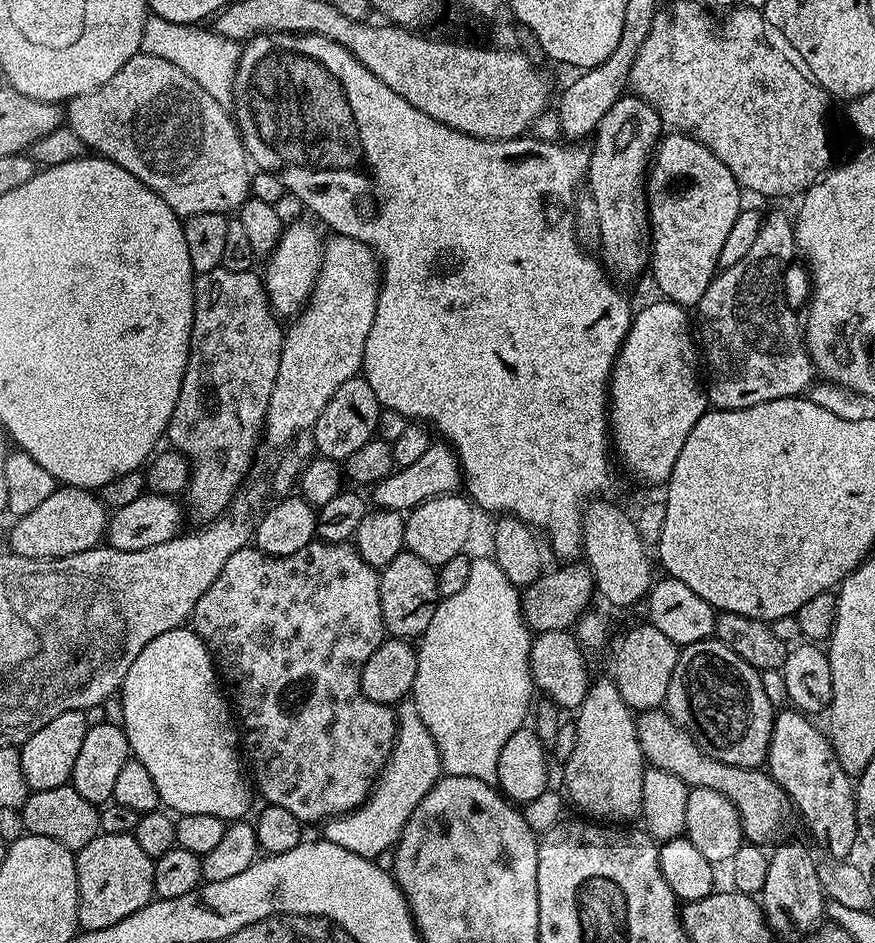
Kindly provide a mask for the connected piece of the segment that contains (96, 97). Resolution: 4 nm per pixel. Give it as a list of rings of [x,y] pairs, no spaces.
[[[145,52],[130,58],[130,62],[126,62],[126,66],[122,66],[122,70],[118,70],[118,74],[110,78],[110,82],[106,82],[106,86],[98,86],[98,90],[90,90],[90,94],[75,96],[73,100],[67,101],[66,124],[74,130],[74,134],[78,134],[78,138],[82,138],[85,149],[104,157],[105,160],[114,161],[118,166],[122,166],[122,170],[134,174],[138,182],[150,186],[150,190],[154,190],[154,194],[158,194],[158,198],[162,198],[162,202],[166,202],[166,206],[170,206],[170,210],[174,210],[181,218],[207,212],[232,214],[245,200],[249,199],[250,161],[247,152],[244,151],[244,144],[240,140],[240,132],[236,129],[233,113],[225,105],[214,102],[214,98],[210,98],[210,94],[206,94],[206,90],[202,90],[202,86],[198,86],[194,78],[182,74],[182,70],[178,70],[174,62],[166,62],[166,58],[154,58]]]

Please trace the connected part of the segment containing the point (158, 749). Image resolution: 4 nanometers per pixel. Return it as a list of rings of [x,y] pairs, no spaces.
[[[181,626],[166,630],[166,634],[158,634],[158,638],[154,638],[154,642],[150,642],[138,658],[134,658],[134,666],[126,670],[124,685],[118,693],[119,700],[124,711],[122,727],[131,755],[142,762],[150,778],[154,778],[161,805],[169,813],[181,816],[214,814],[214,818],[222,818],[226,822],[240,822],[247,817],[244,815],[248,811],[253,811],[254,784],[242,759],[242,736],[229,697],[222,691],[208,647],[191,627]]]

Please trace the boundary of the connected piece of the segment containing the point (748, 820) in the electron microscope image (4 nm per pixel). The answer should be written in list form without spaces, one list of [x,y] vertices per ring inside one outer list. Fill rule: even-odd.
[[[664,710],[641,711],[636,722],[636,733],[644,759],[651,767],[674,774],[674,778],[687,784],[689,789],[718,790],[718,794],[730,798],[740,815],[747,843],[767,846],[785,839],[784,831],[788,828],[788,819],[794,816],[794,809],[782,786],[778,786],[767,771],[730,766],[726,762],[718,762],[718,758],[710,758],[710,754],[701,750],[688,731],[673,722]]]

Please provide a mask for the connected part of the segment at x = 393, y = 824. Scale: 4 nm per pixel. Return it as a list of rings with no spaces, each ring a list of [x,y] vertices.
[[[412,699],[400,701],[395,713],[396,747],[393,748],[386,766],[380,771],[380,777],[377,778],[371,794],[359,808],[347,812],[345,816],[333,816],[322,824],[323,839],[367,860],[376,860],[383,852],[391,853],[395,849],[406,822],[410,822],[410,814],[418,810],[418,802],[422,802],[422,798],[430,794],[442,775],[438,746],[422,722]]]

